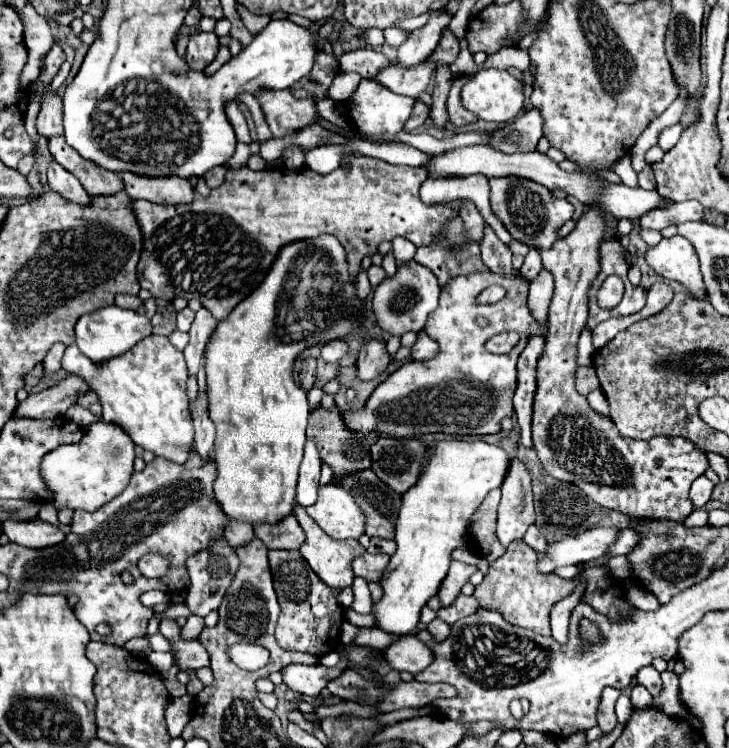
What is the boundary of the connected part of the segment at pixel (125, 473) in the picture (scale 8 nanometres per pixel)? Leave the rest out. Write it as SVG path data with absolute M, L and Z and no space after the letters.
M98 420L90 424L84 432L84 438L76 444L64 444L48 454L42 462L42 478L46 480L48 488L54 492L54 506L56 508L72 508L72 510L96 510L116 498L126 486L128 478L134 472L134 446L132 438L112 426L112 422Z

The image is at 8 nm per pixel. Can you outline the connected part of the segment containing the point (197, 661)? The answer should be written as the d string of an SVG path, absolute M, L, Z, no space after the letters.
M180 640L180 654L176 654L176 660L180 670L190 670L190 668L198 670L208 666L208 652L198 640L190 640L190 642Z

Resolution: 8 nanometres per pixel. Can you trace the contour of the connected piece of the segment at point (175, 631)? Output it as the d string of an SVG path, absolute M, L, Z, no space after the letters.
M164 618L160 622L160 634L164 634L166 638L172 638L172 640L180 640L180 628L178 628L178 624L174 620L168 620L168 618Z

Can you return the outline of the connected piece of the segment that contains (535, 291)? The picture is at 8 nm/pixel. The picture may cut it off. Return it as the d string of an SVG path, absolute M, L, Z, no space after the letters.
M540 270L540 274L530 282L528 308L538 324L546 324L546 312L552 298L552 290L554 290L554 282L548 270Z

